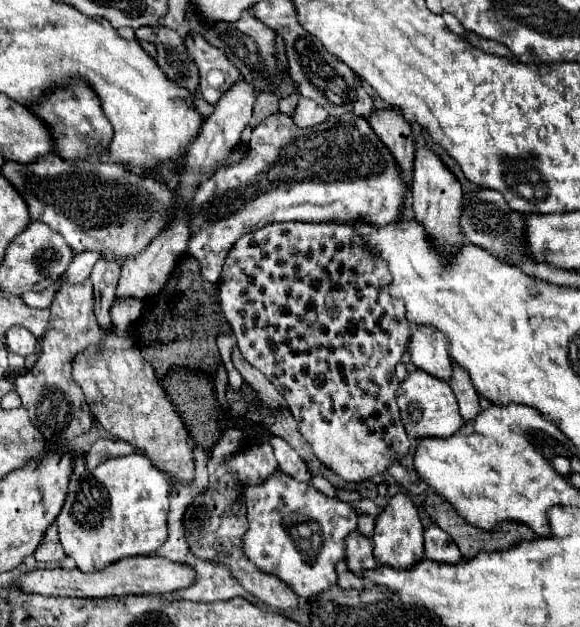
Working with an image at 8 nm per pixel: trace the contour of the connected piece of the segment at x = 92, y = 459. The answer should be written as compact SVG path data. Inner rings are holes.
M97 440L93 446L91 446L91 450L87 452L87 456L85 456L85 466L89 468L89 470L93 470L95 466L99 466L101 462L105 462L107 458L111 458L111 456L119 456L119 454L131 454L131 452L137 452L131 444L127 446L125 442L121 442L121 440L117 440L117 442L113 442L113 440Z

